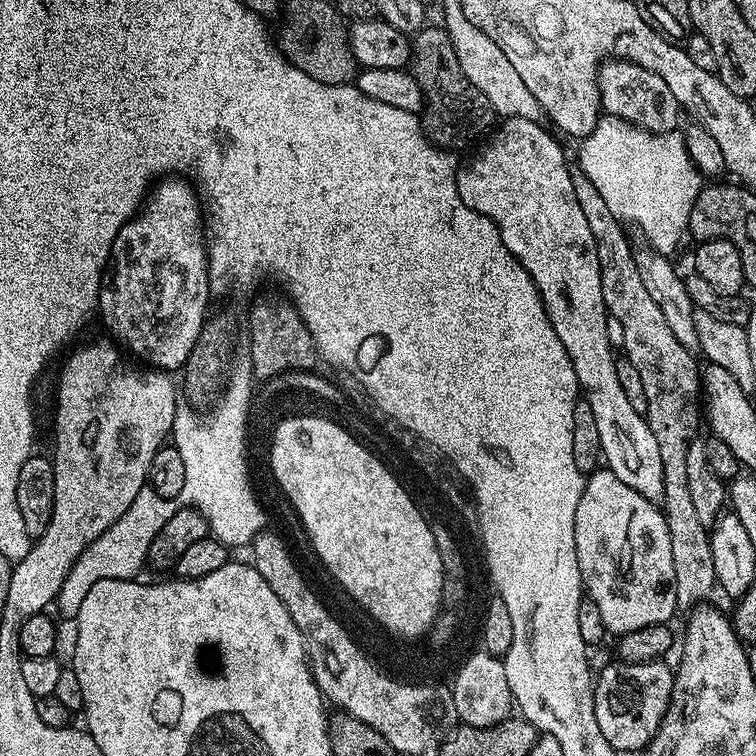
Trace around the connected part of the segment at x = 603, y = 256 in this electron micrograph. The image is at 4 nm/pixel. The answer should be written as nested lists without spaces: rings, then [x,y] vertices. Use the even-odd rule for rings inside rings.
[[[583,174],[573,175],[574,190],[578,194],[578,204],[582,206],[582,212],[586,214],[586,222],[590,222],[590,230],[594,230],[596,245],[598,246],[598,258],[600,259],[600,273],[602,274],[602,290],[604,301],[608,307],[611,319],[620,323],[624,331],[624,348],[626,358],[642,374],[642,390],[646,390],[646,402],[648,410],[646,419],[650,430],[654,430],[654,438],[658,438],[658,450],[662,450],[662,466],[664,467],[664,499],[662,511],[668,522],[670,530],[670,546],[674,554],[674,578],[676,579],[676,602],[681,609],[691,609],[699,605],[708,595],[712,588],[717,587],[716,575],[714,574],[714,554],[710,550],[709,529],[698,518],[694,510],[694,502],[690,500],[690,481],[686,474],[686,450],[690,450],[694,437],[697,435],[696,427],[702,424],[702,389],[700,386],[701,369],[696,368],[696,360],[693,353],[678,338],[674,338],[674,330],[666,326],[666,318],[662,318],[662,310],[658,310],[658,302],[650,298],[646,286],[636,269],[634,248],[628,245],[624,237],[625,225],[616,219],[616,215],[602,202],[602,194],[594,190],[590,178]]]

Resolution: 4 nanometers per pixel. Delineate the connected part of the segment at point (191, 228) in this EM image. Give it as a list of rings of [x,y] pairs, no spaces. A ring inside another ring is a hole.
[[[161,179],[145,199],[142,211],[124,224],[114,238],[106,279],[100,285],[98,316],[104,319],[105,326],[112,331],[111,339],[121,349],[129,348],[137,356],[137,361],[145,360],[140,362],[153,369],[176,374],[176,371],[179,373],[185,367],[191,352],[195,350],[205,320],[210,316],[208,288],[206,212],[201,197],[187,179]]]

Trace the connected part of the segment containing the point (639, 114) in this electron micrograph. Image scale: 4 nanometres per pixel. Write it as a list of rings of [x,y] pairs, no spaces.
[[[609,58],[601,64],[596,81],[600,87],[600,107],[607,115],[622,118],[648,132],[672,134],[677,131],[682,106],[674,98],[674,90],[670,90],[654,70],[646,70],[629,60]]]

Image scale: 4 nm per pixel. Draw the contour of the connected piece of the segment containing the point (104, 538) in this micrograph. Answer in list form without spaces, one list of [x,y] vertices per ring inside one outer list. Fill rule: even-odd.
[[[146,486],[139,492],[135,502],[131,504],[126,514],[110,528],[101,534],[92,544],[89,544],[78,562],[71,568],[70,574],[64,579],[62,590],[57,596],[56,608],[61,614],[74,620],[81,610],[86,596],[92,586],[104,580],[137,579],[140,570],[147,565],[149,548],[154,538],[162,528],[174,518],[180,509],[191,508],[192,499],[186,491],[180,492],[176,499],[162,498],[153,488]]]

